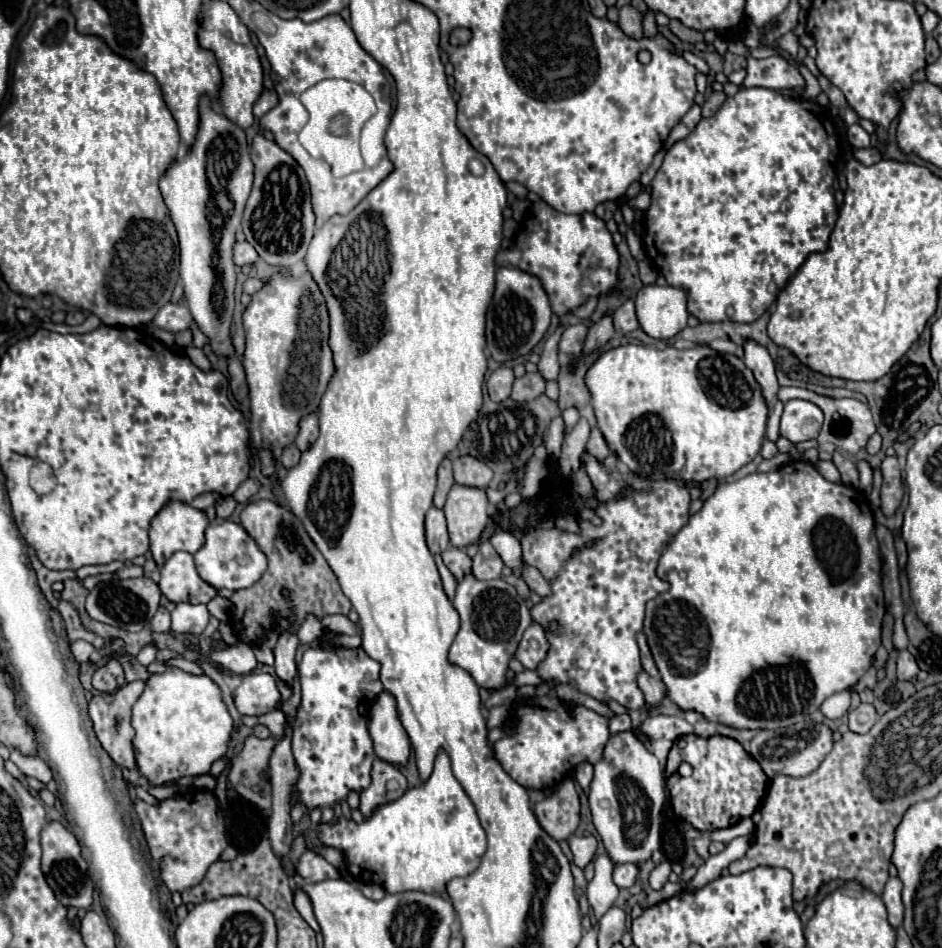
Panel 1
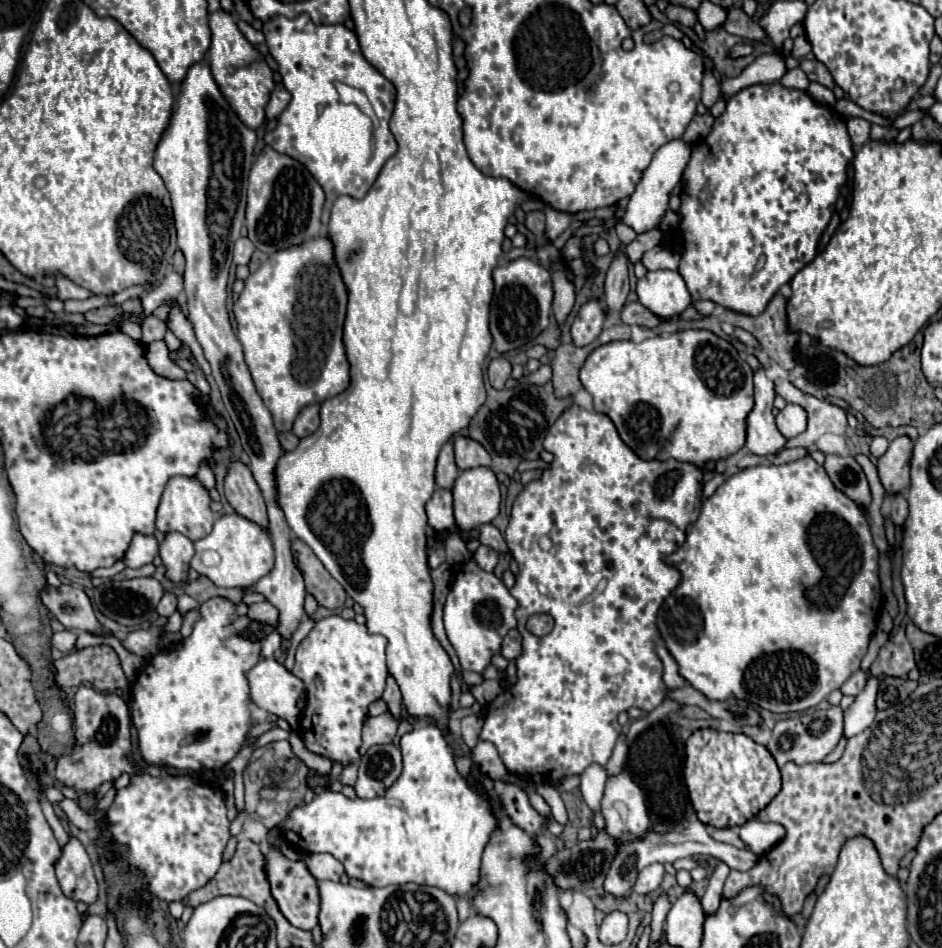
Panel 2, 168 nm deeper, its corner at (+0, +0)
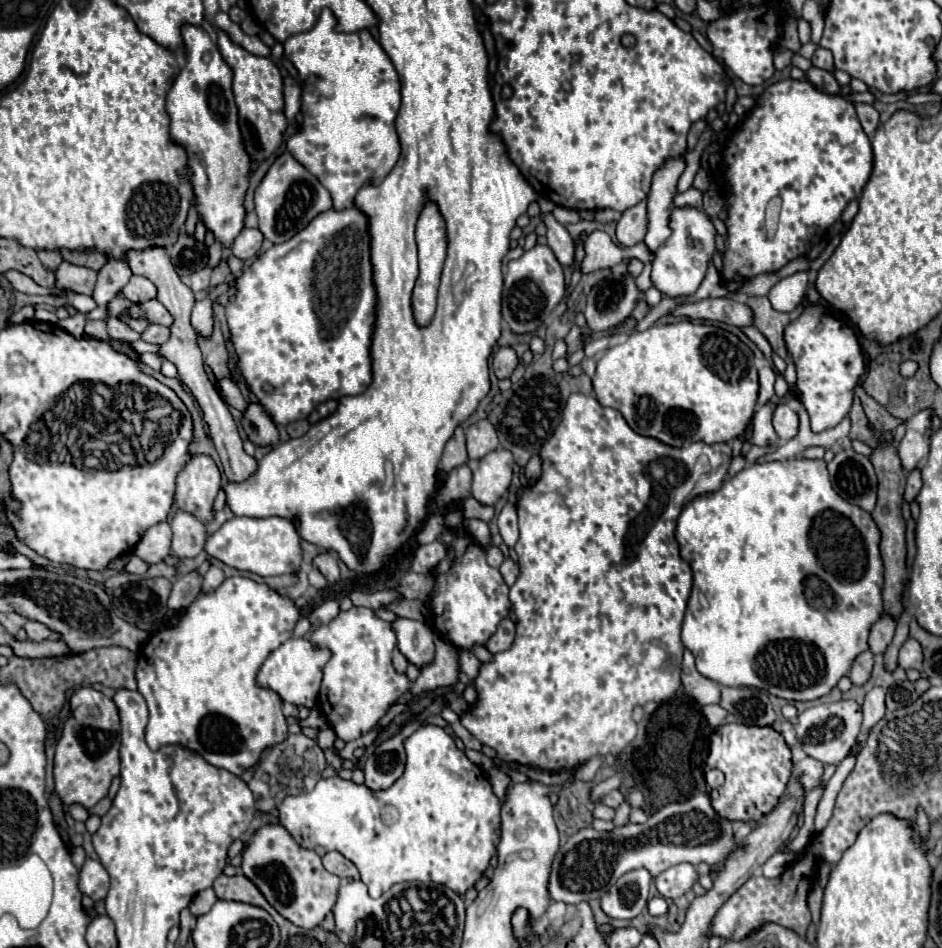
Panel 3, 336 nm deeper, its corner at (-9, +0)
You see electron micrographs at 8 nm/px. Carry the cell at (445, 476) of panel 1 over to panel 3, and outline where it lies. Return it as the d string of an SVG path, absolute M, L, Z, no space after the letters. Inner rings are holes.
M457 427L455 435L445 445L445 451L443 451L443 457L441 457L441 469L445 473L449 473L451 469L465 465L467 461L469 459L467 459L467 451L465 451L465 435L463 435L463 429Z

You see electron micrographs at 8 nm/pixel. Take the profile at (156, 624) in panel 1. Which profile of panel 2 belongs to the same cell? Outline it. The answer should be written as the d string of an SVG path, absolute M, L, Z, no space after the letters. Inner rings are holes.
M166 593L160 603L158 603L158 613L162 617L170 617L174 611L176 611L176 605L178 605L178 597L174 593Z

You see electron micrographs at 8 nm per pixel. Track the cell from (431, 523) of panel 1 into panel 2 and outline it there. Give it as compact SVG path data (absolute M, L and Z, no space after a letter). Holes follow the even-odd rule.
M436 487L432 499L426 503L426 515L428 515L428 525L438 531L438 533L446 533L446 531L454 531L456 523L454 523L454 509L452 509L452 491L440 489Z

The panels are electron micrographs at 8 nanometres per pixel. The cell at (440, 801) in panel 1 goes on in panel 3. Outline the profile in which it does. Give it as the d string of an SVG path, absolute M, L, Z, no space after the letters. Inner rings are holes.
M421 725L405 741L405 751L405 773L387 791L371 791L365 785L355 785L339 777L321 779L311 793L285 799L279 805L279 823L301 847L313 849L319 855L339 851L347 857L357 867L361 881L373 897L379 897L403 881L433 881L465 895L483 877L491 857L497 855L501 801L493 793L485 771L467 759L443 727Z

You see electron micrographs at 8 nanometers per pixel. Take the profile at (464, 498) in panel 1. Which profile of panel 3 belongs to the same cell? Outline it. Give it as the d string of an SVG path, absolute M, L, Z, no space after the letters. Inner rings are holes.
M497 449L485 455L473 469L471 495L481 505L495 505L507 491L513 475L513 459L509 451Z

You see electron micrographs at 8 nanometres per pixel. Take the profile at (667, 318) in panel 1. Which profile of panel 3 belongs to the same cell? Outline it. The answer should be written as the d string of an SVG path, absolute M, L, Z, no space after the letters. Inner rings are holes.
M673 209L671 229L671 239L667 239L667 243L657 249L651 281L665 297L689 297L701 285L707 265L715 253L715 227L709 215L699 209Z

